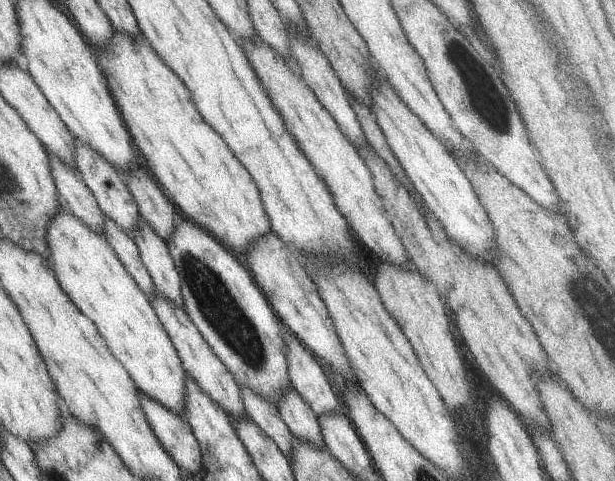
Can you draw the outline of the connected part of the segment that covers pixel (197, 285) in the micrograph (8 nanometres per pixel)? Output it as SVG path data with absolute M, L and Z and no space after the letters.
M178 214L174 217L174 228L166 239L166 244L181 278L184 310L191 321L197 326L213 353L235 377L239 387L254 389L260 396L276 405L278 399L291 388L284 354L286 350L282 341L282 325L260 287L251 279L246 264L208 231Z

